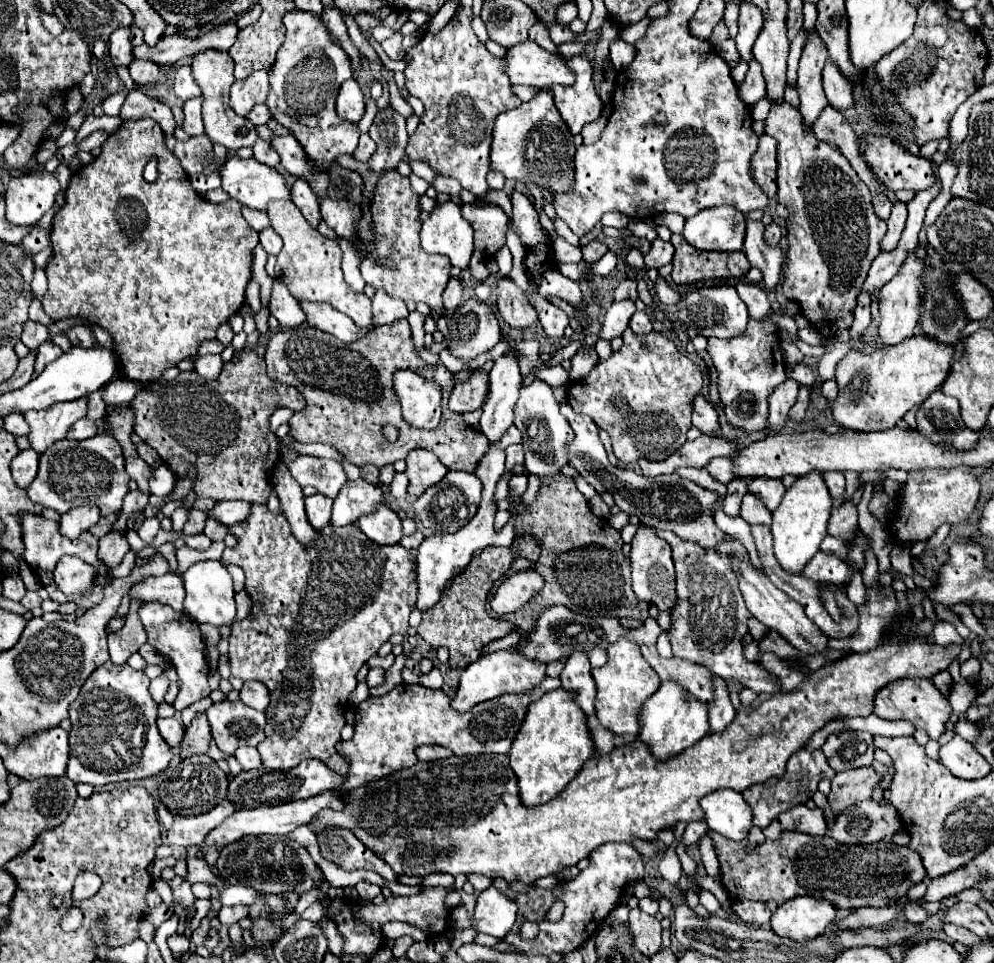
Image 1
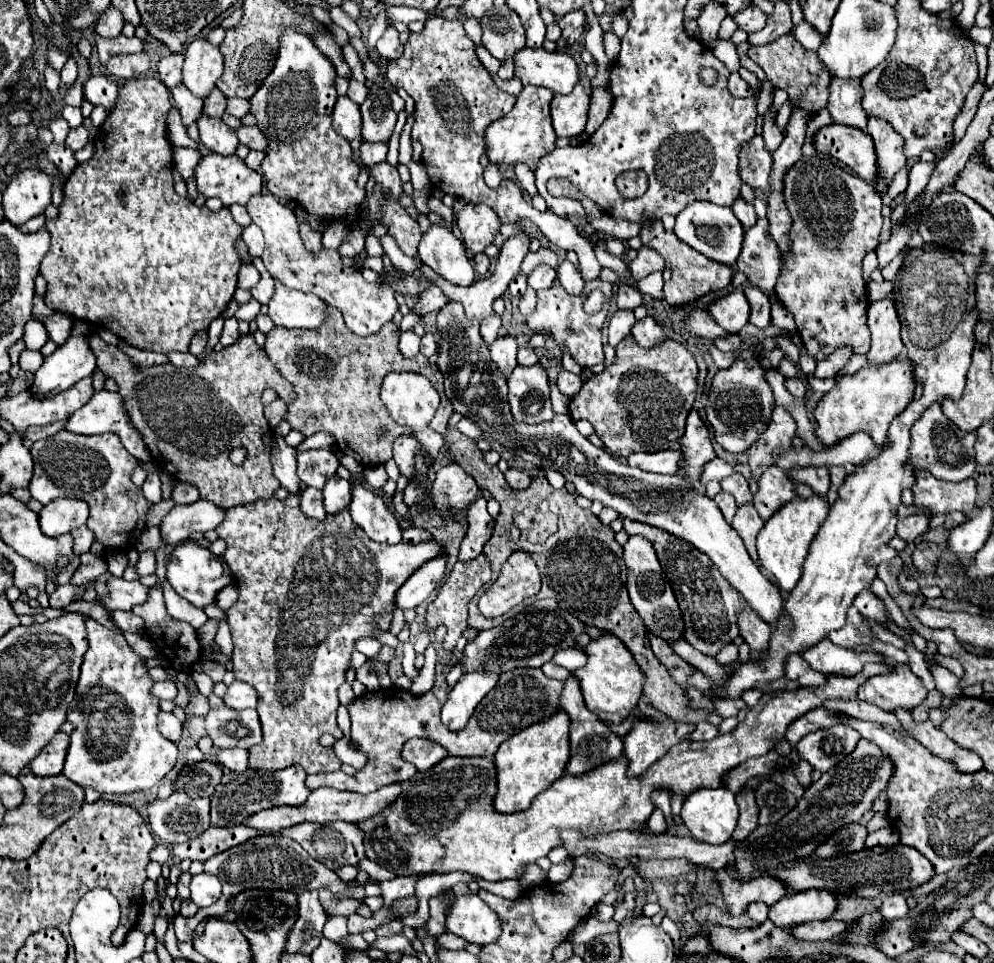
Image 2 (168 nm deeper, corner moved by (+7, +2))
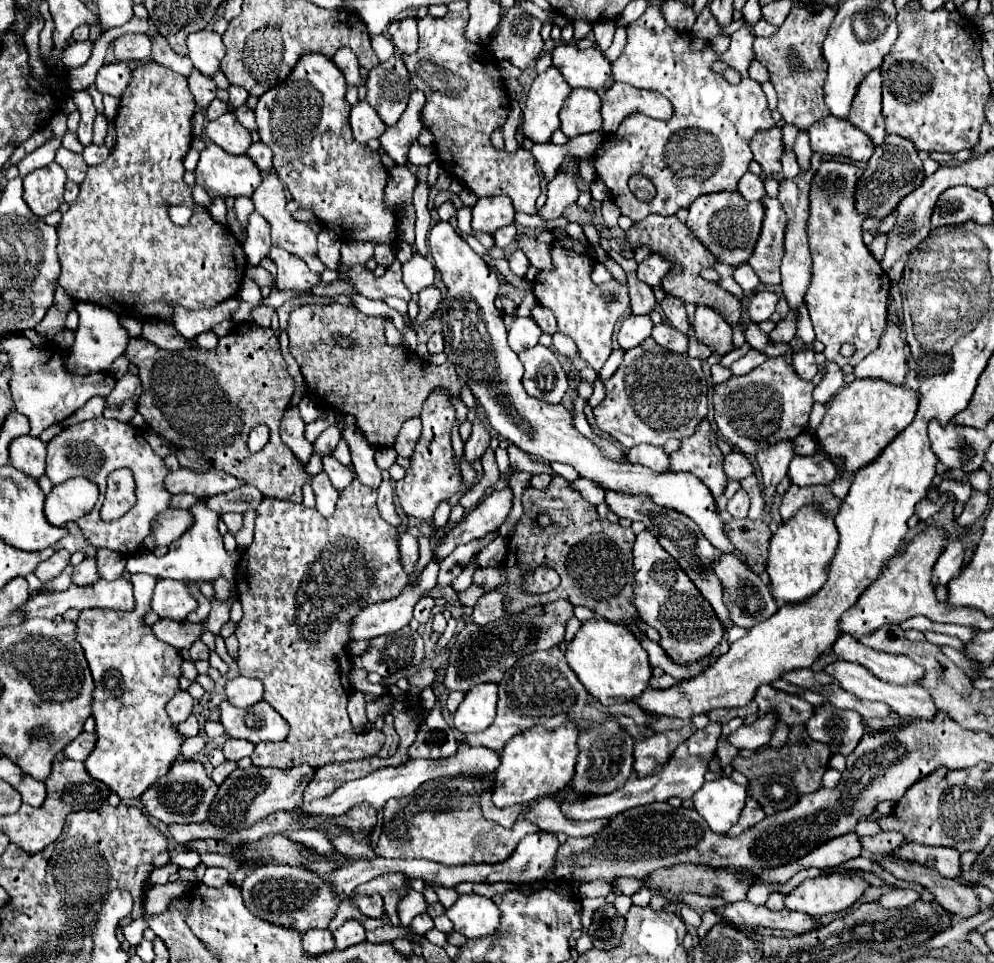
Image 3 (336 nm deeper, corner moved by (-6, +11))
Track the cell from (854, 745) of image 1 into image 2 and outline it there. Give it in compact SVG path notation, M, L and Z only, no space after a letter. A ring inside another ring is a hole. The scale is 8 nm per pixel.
M835 725L829 729L819 729L811 735L805 735L797 743L797 753L801 759L809 761L813 769L825 773L835 767L841 759L851 755L857 747L861 735L849 725Z

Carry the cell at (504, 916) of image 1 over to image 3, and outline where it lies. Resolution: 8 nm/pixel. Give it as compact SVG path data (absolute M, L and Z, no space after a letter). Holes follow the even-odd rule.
M476 894L458 896L458 900L446 910L446 916L454 924L454 930L466 938L480 938L496 932L500 922L500 910L490 898Z

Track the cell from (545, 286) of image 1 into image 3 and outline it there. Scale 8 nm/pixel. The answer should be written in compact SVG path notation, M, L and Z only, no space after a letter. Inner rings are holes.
M520 236L518 238L518 248L526 254L530 264L536 266L538 270L548 270L548 266L552 266L552 258L548 254L550 244L538 242L536 238L530 238L530 236Z

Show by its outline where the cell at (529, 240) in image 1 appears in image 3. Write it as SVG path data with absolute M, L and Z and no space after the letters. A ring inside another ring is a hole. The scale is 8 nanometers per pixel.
M514 224L504 226L504 228L496 230L496 234L492 234L492 236L494 236L494 244L496 244L498 248L504 248L504 246L508 246L510 242L516 240L516 226L514 226Z

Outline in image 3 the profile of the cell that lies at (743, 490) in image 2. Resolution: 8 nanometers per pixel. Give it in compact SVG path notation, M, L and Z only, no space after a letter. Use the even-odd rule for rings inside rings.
M730 452L730 454L724 454L724 472L728 480L740 480L740 478L746 478L748 474L754 474L754 468L744 454Z

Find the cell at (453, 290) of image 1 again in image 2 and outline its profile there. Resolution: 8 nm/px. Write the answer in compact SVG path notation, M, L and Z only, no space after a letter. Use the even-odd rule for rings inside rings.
M431 285L427 291L423 291L419 297L417 297L417 303L415 303L415 313L419 315L427 315L427 313L435 313L439 311L443 305L447 305L447 297L445 293L437 287L437 285Z

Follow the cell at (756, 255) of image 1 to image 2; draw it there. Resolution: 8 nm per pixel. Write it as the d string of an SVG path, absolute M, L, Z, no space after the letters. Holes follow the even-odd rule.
M737 199L737 201L735 201L735 205L731 205L731 209L733 209L735 217L741 221L741 225L743 225L743 229L745 229L745 231L749 231L749 229L755 225L757 215L755 215L753 205L745 203L743 199Z

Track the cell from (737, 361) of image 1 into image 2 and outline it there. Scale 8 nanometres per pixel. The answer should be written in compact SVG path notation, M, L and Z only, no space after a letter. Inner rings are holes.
M735 359L735 363L729 369L719 369L713 377L709 401L705 405L707 421L711 423L715 431L715 441L731 451L741 453L751 447L751 443L761 435L771 421L771 407L775 403L771 385L765 381L765 367L757 365L759 359Z

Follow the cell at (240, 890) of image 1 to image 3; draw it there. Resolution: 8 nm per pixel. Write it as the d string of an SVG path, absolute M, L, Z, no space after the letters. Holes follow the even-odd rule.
M206 868L206 874L204 874L202 882L206 886L220 888L220 886L224 886L224 882L228 882L228 872L224 868Z

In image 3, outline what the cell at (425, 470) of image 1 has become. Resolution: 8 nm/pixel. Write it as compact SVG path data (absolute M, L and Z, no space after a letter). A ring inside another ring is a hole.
M410 418L410 420L406 420L402 424L402 430L398 432L392 448L396 450L396 454L408 458L412 454L414 446L416 446L420 434L422 434L422 422L420 422L420 418Z

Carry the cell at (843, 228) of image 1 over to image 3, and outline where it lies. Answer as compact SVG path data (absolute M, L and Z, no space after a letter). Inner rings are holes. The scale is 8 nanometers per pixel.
M824 160L812 180L810 190L810 218L808 244L812 254L812 278L806 290L806 304L810 310L816 338L826 346L824 356L838 364L856 366L862 358L874 352L886 328L886 300L890 278L880 262L870 254L862 242L864 216L856 214L852 194L862 168L836 160ZM848 342L856 346L852 360L840 356L840 346Z

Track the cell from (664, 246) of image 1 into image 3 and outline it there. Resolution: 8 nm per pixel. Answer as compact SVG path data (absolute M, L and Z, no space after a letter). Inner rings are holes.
M650 254L644 262L638 264L636 274L638 274L638 280L642 280L642 282L646 282L648 286L654 288L654 286L660 284L660 280L662 280L664 274L668 272L668 268L670 268L668 260L660 258L660 254Z

